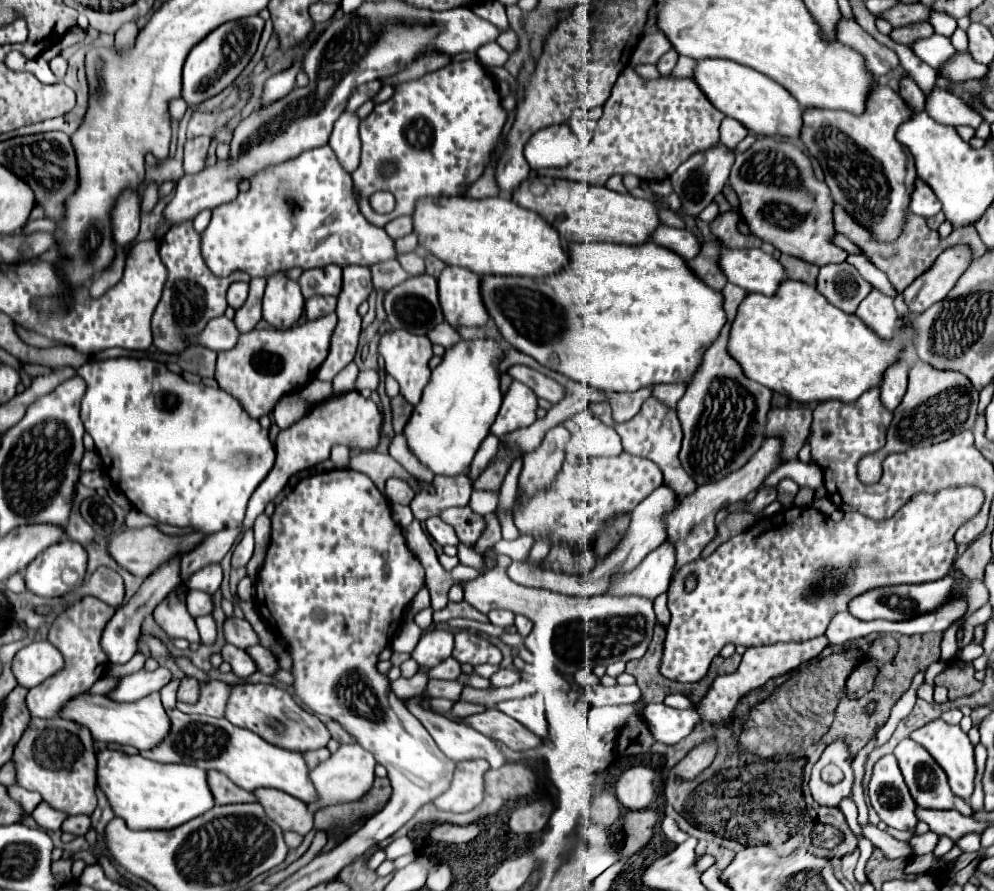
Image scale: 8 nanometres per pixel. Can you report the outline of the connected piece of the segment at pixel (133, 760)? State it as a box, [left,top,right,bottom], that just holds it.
[98,750,216,830]

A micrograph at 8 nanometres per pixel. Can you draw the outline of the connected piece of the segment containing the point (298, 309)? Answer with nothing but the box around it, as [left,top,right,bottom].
[262,272,304,328]

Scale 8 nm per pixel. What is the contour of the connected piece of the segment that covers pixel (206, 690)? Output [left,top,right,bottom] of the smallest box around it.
[178,680,232,718]

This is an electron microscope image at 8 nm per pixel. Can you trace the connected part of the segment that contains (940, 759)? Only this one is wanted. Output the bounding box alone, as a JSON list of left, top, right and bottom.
[910,718,976,800]

